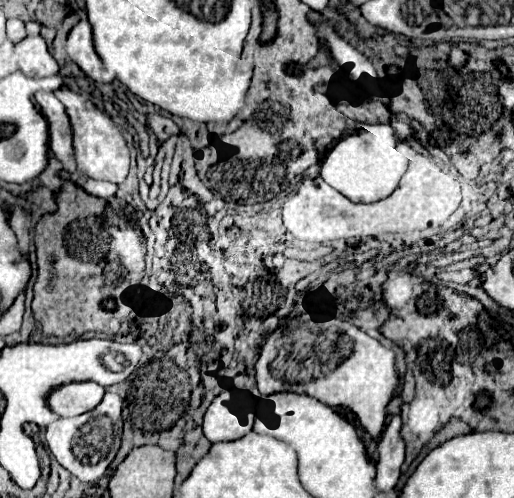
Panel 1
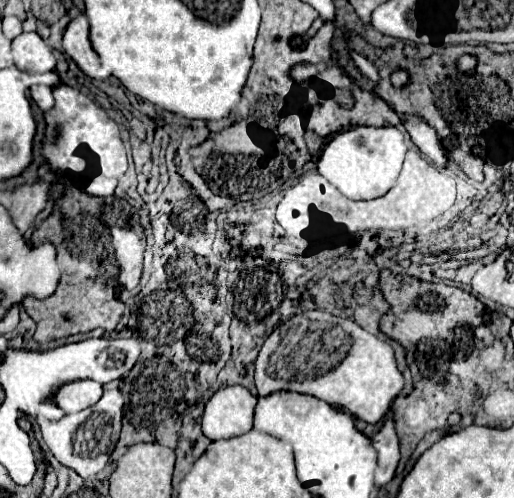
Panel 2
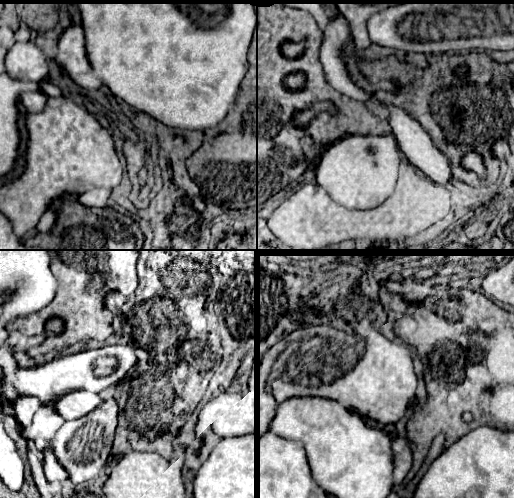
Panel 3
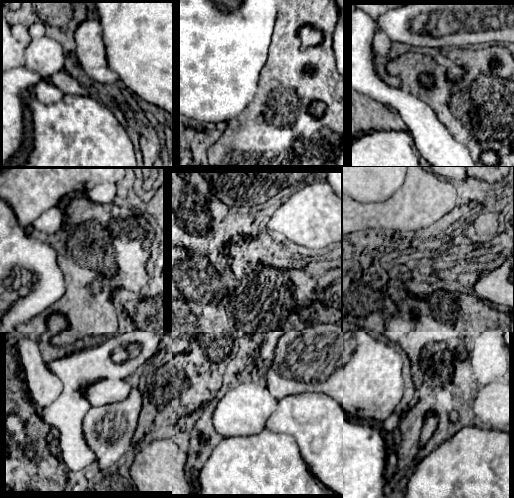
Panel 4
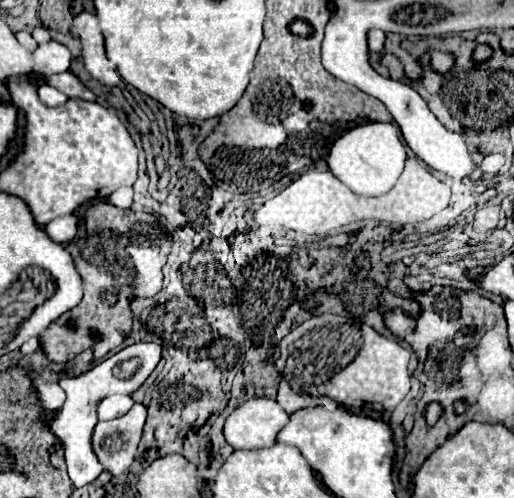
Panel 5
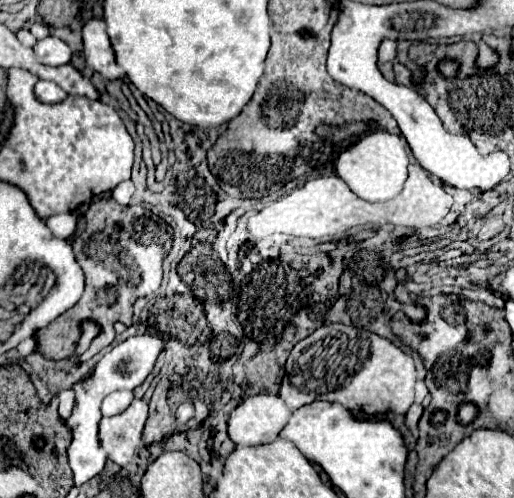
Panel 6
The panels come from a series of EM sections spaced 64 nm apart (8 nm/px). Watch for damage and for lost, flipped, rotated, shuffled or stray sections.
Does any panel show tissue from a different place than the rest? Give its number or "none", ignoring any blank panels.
none

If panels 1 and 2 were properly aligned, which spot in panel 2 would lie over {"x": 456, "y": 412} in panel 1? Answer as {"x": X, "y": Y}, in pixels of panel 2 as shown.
{"x": 449, "y": 408}

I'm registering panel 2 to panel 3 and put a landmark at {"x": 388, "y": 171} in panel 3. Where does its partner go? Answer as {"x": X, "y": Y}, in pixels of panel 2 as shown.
{"x": 396, "y": 162}

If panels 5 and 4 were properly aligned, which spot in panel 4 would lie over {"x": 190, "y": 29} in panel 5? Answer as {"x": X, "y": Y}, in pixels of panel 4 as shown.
{"x": 202, "y": 33}

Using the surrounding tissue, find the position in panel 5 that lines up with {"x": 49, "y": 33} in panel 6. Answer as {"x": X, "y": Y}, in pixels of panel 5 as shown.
{"x": 53, "y": 39}

